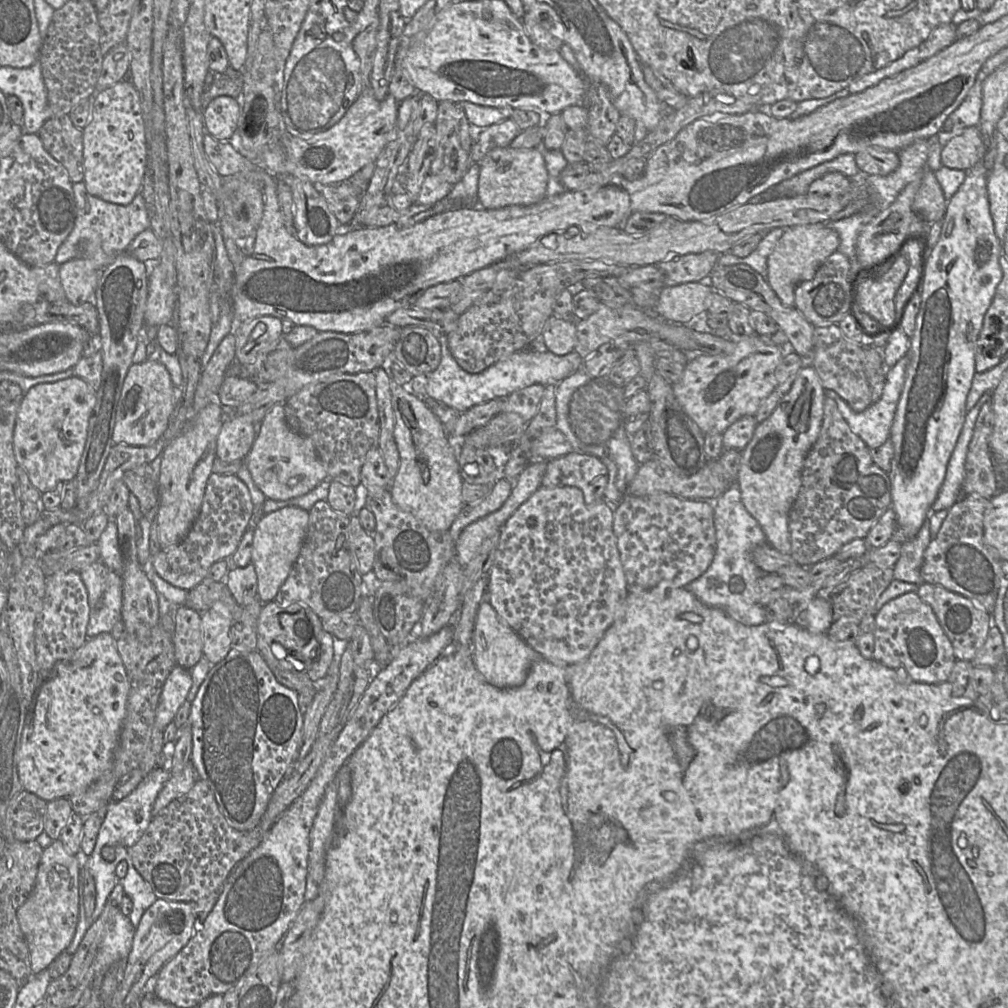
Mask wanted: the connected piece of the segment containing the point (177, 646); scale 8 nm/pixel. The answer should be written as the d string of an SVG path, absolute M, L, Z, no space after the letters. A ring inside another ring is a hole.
M179 606L174 614L173 645L177 666L189 670L203 657L199 612Z

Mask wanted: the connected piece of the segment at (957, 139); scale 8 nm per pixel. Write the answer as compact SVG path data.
M966 127L945 143L941 151L941 161L945 167L966 171L982 161L985 152L986 142L979 127Z

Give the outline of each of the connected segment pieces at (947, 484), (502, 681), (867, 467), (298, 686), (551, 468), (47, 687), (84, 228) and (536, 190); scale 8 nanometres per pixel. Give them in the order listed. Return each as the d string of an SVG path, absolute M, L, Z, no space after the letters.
M985 394L972 409L967 411L961 433L947 465L945 479L931 506L931 512L949 510L959 500L965 480L968 445L972 438L975 421L980 408L990 401L990 394Z
M488 601L482 602L477 611L470 650L475 668L489 684L497 688L513 688L523 685L530 667L541 658L499 617Z
M825 397L820 432L805 458L802 485L789 512L792 556L804 567L834 556L845 543L866 538L891 505L889 474L873 461L869 447L850 429L835 400Z
M258 636L257 652L265 660L267 666L274 674L275 678L284 686L296 692L312 693L315 692L314 682L303 671L289 670L282 667L280 659L276 658L262 636Z
M573 451L547 461L541 486L574 486L582 490L587 503L603 498L608 470L596 456Z
M111 632L88 638L70 659L58 662L39 684L25 719L18 761L23 789L47 802L69 799L106 773L111 767L127 714L129 691L128 675Z
M83 182L73 183L72 189L75 198L76 216L72 231L57 251L55 263L58 265L79 257L82 240L98 241L106 254L116 255L125 252L139 233L150 229L151 215L146 208L142 195L137 194L134 200L127 205L118 205L89 194Z
M496 147L487 152L477 165L479 167L476 203L478 207L499 209L511 205L528 206L545 199L548 172L542 150Z

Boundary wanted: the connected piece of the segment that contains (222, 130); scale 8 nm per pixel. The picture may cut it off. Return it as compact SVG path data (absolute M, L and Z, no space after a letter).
M222 95L214 98L203 110L205 132L219 140L228 140L237 127L240 114L238 98Z

